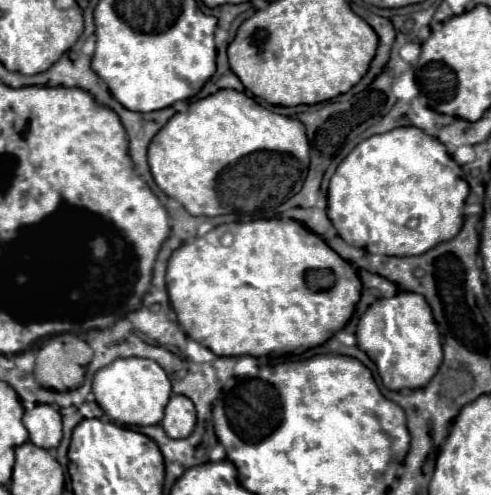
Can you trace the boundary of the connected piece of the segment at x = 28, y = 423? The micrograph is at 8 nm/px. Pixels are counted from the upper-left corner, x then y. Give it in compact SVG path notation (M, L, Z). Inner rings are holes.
M37 405L25 411L23 425L29 431L29 441L41 449L55 449L63 437L61 415L51 405Z

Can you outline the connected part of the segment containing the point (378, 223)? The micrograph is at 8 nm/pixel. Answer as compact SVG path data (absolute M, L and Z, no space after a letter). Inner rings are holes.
M397 127L393 131L361 141L343 159L329 183L327 215L345 243L361 247L369 253L407 257L425 253L427 249L439 245L439 241L449 241L455 237L455 233L459 233L467 195L469 185L463 179L463 171L441 141L417 127Z

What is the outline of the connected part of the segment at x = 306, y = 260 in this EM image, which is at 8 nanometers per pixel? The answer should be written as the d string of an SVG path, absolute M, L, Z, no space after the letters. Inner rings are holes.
M283 219L221 225L193 243L183 243L169 259L167 289L185 333L223 357L287 355L323 345L333 333L345 327L361 297L361 281L355 269L305 225ZM223 235L233 237L231 245L223 245Z

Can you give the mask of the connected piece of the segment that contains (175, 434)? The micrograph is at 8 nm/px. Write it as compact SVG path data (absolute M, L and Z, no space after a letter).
M171 395L169 405L165 409L165 417L161 421L165 433L173 439L183 439L191 435L195 423L197 417L195 417L193 401L185 395Z

